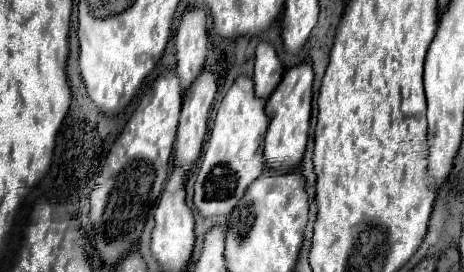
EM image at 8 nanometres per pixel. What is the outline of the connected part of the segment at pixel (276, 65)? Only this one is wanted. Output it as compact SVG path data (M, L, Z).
M260 42L256 46L256 58L254 58L254 90L256 96L262 100L268 100L272 90L278 86L284 68L282 62L276 56L276 50L270 42Z

